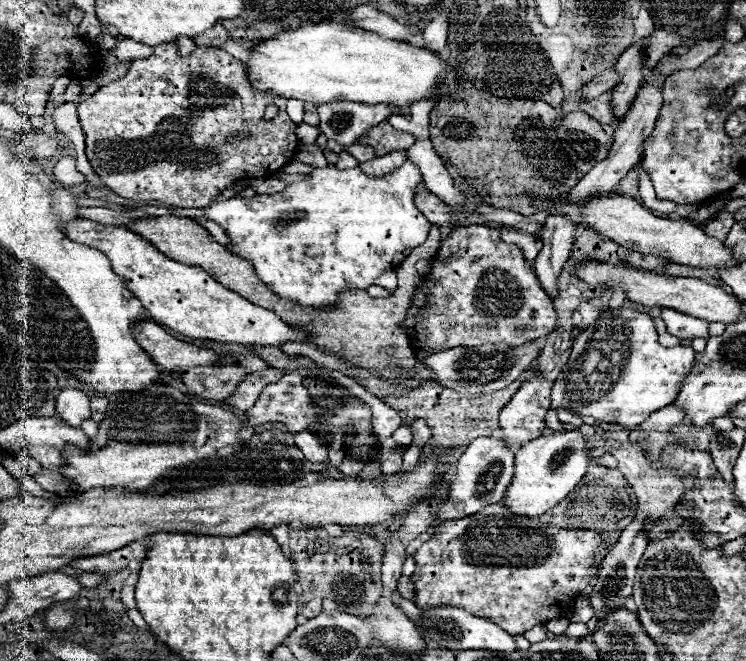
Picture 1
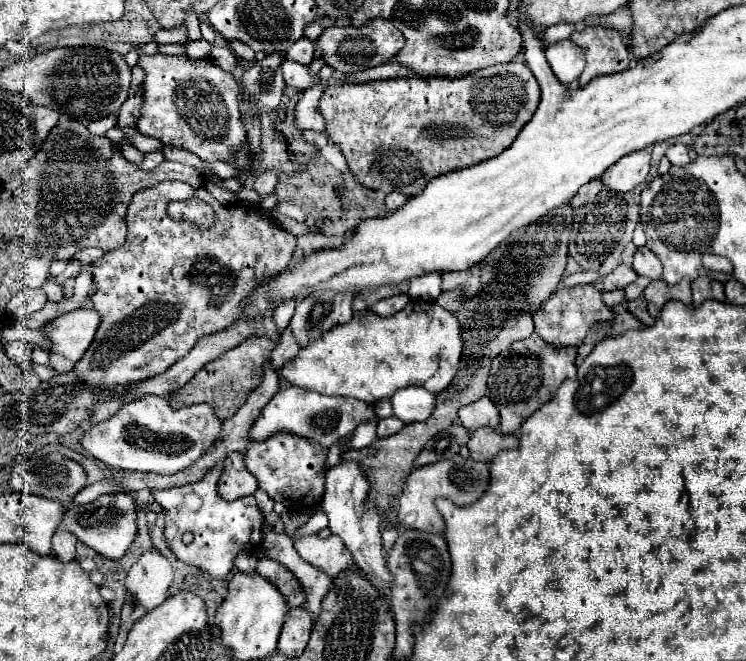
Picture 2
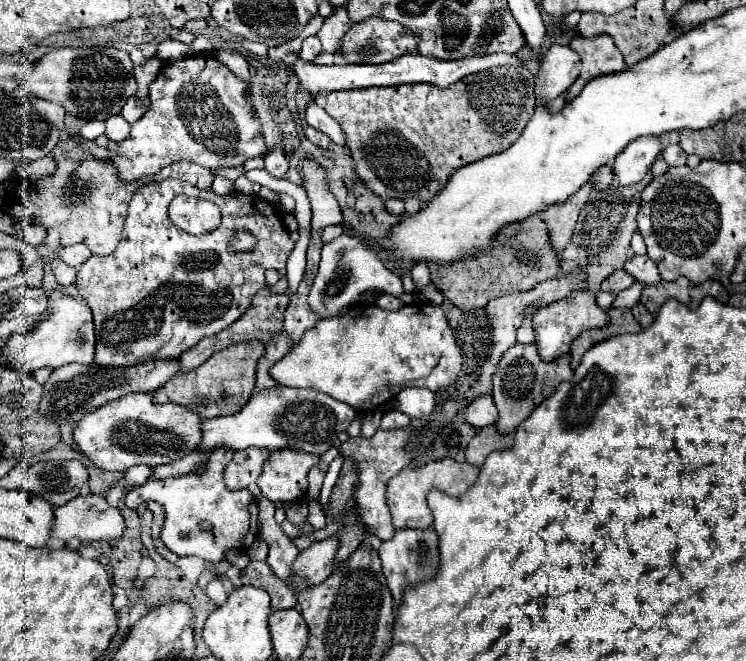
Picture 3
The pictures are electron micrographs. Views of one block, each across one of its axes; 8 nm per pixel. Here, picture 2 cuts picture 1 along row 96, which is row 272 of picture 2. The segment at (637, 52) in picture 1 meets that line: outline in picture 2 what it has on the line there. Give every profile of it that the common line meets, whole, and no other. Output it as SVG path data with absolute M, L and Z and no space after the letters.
M622 264L602 280L602 288L604 290L620 290L620 288L626 288L628 284L632 284L636 278L638 278L638 274L630 266Z

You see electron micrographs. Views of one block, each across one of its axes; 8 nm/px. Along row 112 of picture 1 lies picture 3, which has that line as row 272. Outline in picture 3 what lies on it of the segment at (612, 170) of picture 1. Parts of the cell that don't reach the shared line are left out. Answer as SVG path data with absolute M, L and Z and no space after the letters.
M634 256L630 260L626 260L624 270L638 282L642 284L656 284L660 282L660 274L656 264L648 258L648 256Z

